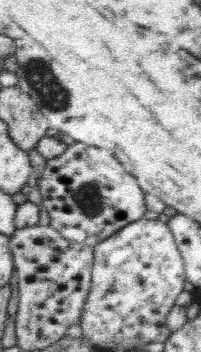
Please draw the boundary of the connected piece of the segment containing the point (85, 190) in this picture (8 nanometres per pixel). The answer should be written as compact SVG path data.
M76 141L71 146L67 146L61 155L47 160L44 171L40 173L37 186L43 198L41 205L45 207L51 219L49 226L59 232L63 238L76 243L95 247L97 243L108 239L129 223L143 218L147 212L145 193L139 188L135 177L125 172L123 165L113 157L110 151L86 143Z

